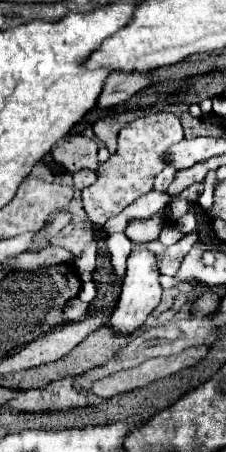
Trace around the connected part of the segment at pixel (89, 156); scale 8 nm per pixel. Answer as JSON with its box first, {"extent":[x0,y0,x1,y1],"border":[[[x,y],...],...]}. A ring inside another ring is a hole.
{"extent":[51,135,97,173],"border":[[[73,135],[59,143],[51,151],[53,159],[61,163],[67,171],[75,173],[81,169],[97,171],[97,143],[85,135]]]}

